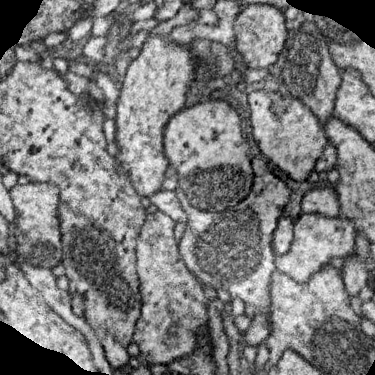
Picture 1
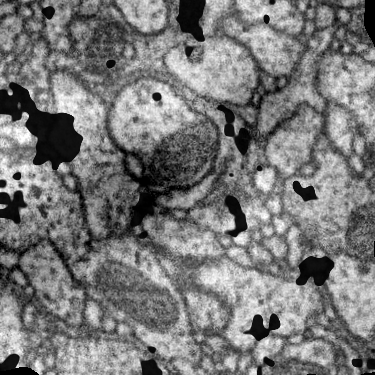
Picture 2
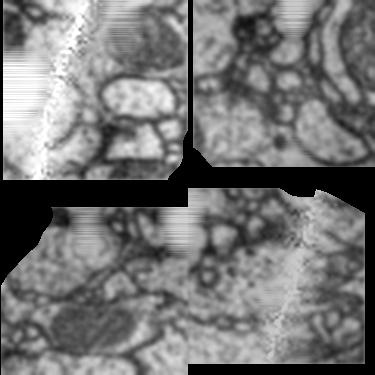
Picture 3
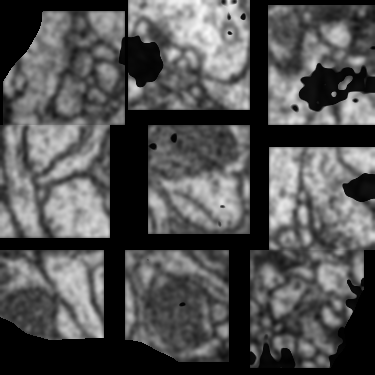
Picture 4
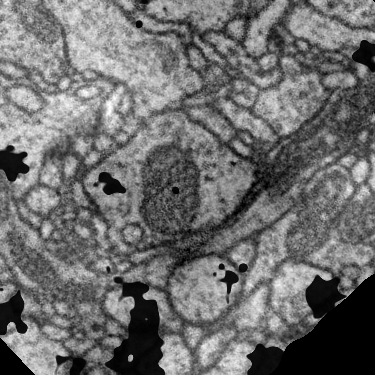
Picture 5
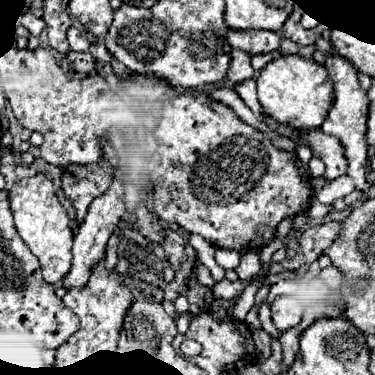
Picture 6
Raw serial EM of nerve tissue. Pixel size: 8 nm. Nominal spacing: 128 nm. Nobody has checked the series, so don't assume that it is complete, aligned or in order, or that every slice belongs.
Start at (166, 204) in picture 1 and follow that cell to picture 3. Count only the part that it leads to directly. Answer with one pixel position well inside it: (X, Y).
(332, 65)

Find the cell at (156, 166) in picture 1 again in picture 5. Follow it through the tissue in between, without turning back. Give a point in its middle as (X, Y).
(99, 35)

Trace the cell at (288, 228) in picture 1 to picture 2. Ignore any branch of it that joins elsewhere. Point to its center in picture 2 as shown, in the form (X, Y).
(265, 180)

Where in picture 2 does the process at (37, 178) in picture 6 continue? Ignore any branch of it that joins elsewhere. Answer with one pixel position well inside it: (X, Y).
(64, 299)

